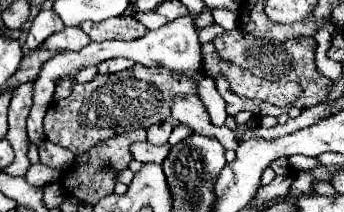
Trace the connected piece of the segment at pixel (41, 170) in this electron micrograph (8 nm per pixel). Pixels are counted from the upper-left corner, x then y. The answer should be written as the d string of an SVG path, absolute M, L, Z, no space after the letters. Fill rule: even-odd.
M34 163L24 179L26 179L32 187L46 187L46 185L50 185L50 183L58 183L58 181L60 181L60 173L54 171L52 167L42 165L42 163Z

